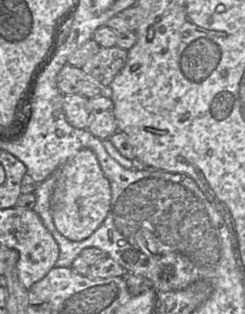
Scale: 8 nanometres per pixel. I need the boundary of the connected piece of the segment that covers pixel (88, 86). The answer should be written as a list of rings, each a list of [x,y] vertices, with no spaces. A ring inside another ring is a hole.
[[[66,64],[57,76],[57,87],[63,95],[77,94],[88,99],[94,97],[111,98],[110,86],[96,82],[82,68]]]

